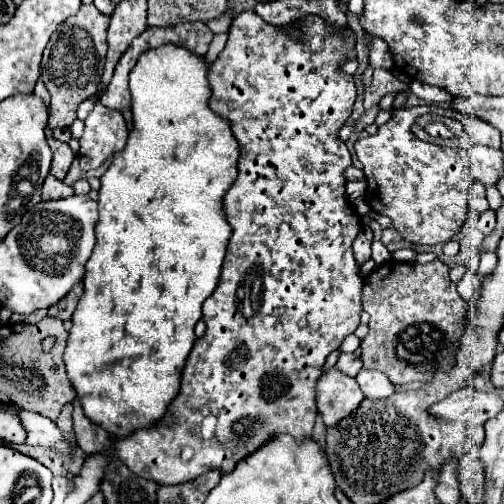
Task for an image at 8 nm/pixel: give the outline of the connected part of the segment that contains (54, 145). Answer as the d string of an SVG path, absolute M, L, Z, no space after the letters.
M47 138L47 142L49 142L49 148L51 148L51 152L53 152L51 174L53 174L55 178L63 180L65 174L67 174L67 170L69 170L69 166L71 166L71 162L73 162L73 158L75 158L75 154L73 154L73 150L69 148L69 144L65 144L65 142L59 142L59 140L55 140L55 138Z

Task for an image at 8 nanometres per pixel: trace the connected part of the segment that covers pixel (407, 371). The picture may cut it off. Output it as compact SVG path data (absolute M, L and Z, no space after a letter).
M387 260L379 264L367 278L363 286L363 310L369 318L369 334L361 342L361 358L363 368L373 368L391 380L391 384L401 386L409 382L427 382L437 370L447 370L455 362L455 354L459 352L459 342L465 332L465 316L467 302L457 290L457 284L449 280L449 268L441 260L433 260L429 264L417 262L397 262Z

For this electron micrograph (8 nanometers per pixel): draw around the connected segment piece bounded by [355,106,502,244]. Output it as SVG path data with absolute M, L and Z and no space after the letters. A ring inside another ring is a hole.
M413 106L393 110L393 116L383 126L379 126L373 136L359 138L355 142L355 154L357 160L363 164L363 172L367 178L367 192L365 192L367 204L375 212L391 218L393 228L405 240L415 244L445 244L461 230L467 218L465 198L473 182L473 176L471 172L465 172L465 150L441 148L415 138L415 134L411 132L411 124L415 122L417 116L427 112L447 114L460 121L472 144L498 150L502 148L500 132L493 130L491 124L480 118L471 118L453 110L443 110L439 106ZM375 156L381 156L389 162L387 172L379 174L379 166L371 164Z

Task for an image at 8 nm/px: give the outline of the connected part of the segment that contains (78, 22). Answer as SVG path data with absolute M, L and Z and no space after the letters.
M89 4L81 6L73 18L67 18L49 40L41 60L41 80L51 94L51 128L69 128L77 118L75 112L79 104L97 92L107 52L107 26L109 16L99 14L99 10Z

